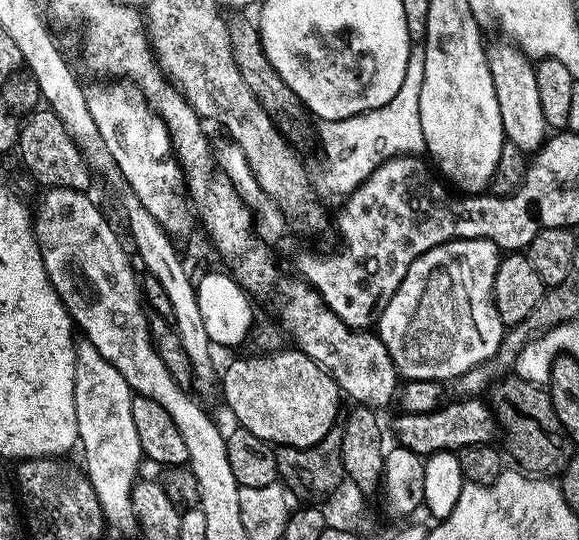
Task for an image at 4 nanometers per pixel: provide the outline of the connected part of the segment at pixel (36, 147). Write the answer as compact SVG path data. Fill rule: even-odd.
M38 109L21 123L21 132L17 138L16 154L21 154L21 163L42 183L42 188L62 187L88 192L91 172L89 164L85 162L71 133L55 117L55 113L48 109Z

